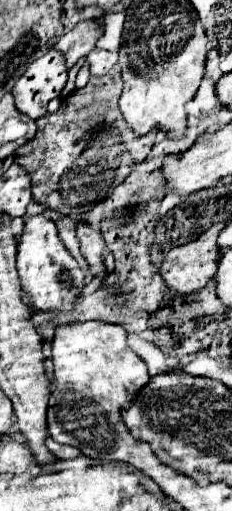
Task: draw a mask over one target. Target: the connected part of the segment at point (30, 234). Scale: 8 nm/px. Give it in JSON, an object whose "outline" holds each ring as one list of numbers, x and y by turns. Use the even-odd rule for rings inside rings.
{"outline":[[34,214,26,220,18,242,16,262,26,302,30,302,34,310,72,310,72,304,84,288,84,272,62,244,54,220,44,214]]}

